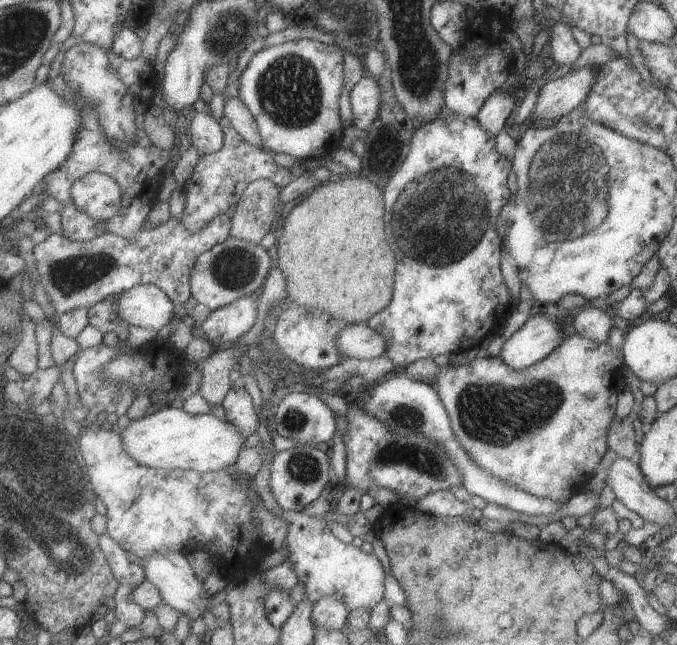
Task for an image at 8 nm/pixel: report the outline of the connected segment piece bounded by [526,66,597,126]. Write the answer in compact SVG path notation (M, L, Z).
M572 67L568 74L547 83L540 91L534 112L526 126L533 126L540 120L558 120L571 114L588 98L594 82L596 82L597 68Z

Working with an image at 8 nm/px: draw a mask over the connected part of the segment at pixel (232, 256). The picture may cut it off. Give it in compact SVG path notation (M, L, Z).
M232 236L200 258L193 273L193 302L203 303L214 311L246 296L259 296L273 268L274 260L266 248Z

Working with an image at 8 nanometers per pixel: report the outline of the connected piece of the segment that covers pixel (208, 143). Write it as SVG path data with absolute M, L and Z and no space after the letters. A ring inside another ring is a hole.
M206 108L199 111L192 124L193 144L204 155L222 151L227 144L227 133L216 116Z

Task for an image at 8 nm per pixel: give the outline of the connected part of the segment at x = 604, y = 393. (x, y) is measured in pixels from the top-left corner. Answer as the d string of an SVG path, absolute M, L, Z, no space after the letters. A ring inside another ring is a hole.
M572 334L566 338L566 342L553 352L546 360L532 365L530 369L516 370L508 367L501 355L497 357L476 358L475 361L466 362L460 366L452 366L452 368L444 369L433 380L439 389L444 404L448 407L450 416L452 417L452 426L456 436L460 438L462 446L470 452L470 458L478 464L480 468L486 468L488 472L492 472L494 476L502 478L504 482L518 486L520 490L525 490L538 496L538 498L547 498L555 500L558 504L567 503L572 500L572 496L578 493L578 490L589 482L588 478L594 474L594 468L600 464L604 452L608 450L606 446L606 434L614 422L617 411L618 393L626 388L624 375L622 374L622 366L624 366L624 355L620 350L612 348L607 342L598 342L590 340L581 334Z

